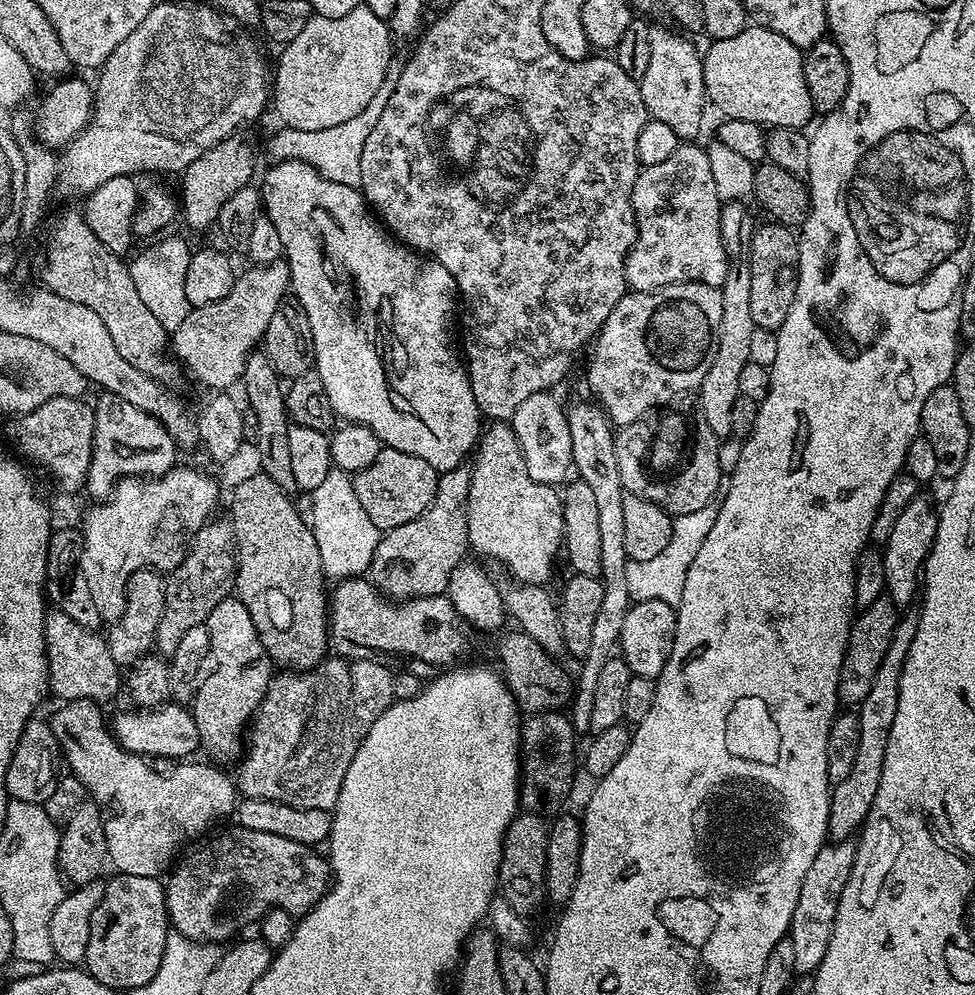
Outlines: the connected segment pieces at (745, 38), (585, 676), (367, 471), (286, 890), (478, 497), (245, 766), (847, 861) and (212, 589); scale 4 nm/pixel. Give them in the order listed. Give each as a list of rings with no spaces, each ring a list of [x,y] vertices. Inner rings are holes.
[[[749,26],[734,38],[712,40],[709,45],[702,56],[704,94],[721,117],[754,122],[768,130],[804,130],[813,123],[812,91],[804,73],[805,53],[790,38],[782,38],[769,28]]]
[[[580,400],[577,402],[577,404],[568,404],[566,411],[568,414],[568,425],[570,426],[570,436],[571,436],[571,450],[572,450],[572,462],[573,462],[573,469],[575,470],[575,473],[579,476],[579,479],[586,482],[586,484],[590,487],[590,490],[594,493],[594,502],[597,503],[597,509],[598,509],[598,530],[599,530],[599,542],[602,546],[601,549],[601,555],[602,555],[602,562],[600,563],[600,577],[603,582],[603,596],[602,596],[602,603],[601,603],[601,609],[598,610],[598,615],[596,619],[594,620],[594,627],[593,627],[593,637],[590,640],[590,647],[587,650],[587,654],[581,659],[580,664],[582,664],[580,668],[580,672],[577,676],[574,682],[574,689],[573,689],[573,695],[571,697],[570,701],[570,709],[572,708],[572,712],[570,711],[570,719],[572,722],[573,727],[575,728],[575,731],[580,734],[584,734],[588,732],[588,728],[590,726],[590,717],[592,710],[594,710],[594,693],[595,693],[595,687],[598,686],[598,677],[599,677],[599,671],[602,670],[603,666],[605,666],[606,662],[608,661],[609,657],[613,655],[613,652],[615,651],[615,648],[617,647],[617,644],[619,643],[619,638],[621,636],[622,632],[622,623],[623,619],[626,618],[626,614],[628,613],[628,609],[630,609],[632,605],[632,599],[630,590],[627,589],[627,577],[626,577],[626,566],[628,565],[628,555],[626,554],[626,526],[623,523],[623,505],[622,505],[622,498],[624,495],[626,495],[626,484],[624,481],[624,468],[623,465],[620,465],[618,462],[618,456],[617,456],[617,448],[616,448],[616,434],[613,428],[613,425],[610,423],[608,415],[604,413],[604,409],[600,407],[599,403],[591,402],[592,404],[587,404],[586,401]]]
[[[387,446],[381,447],[378,458],[374,458],[370,466],[352,476],[354,494],[358,494],[362,510],[366,510],[370,522],[381,530],[402,526],[402,522],[421,516],[430,502],[434,502],[439,481],[436,468],[430,466],[430,462]]]
[[[233,826],[229,832],[214,837],[205,848],[198,849],[180,869],[177,867],[167,877],[166,895],[171,927],[197,942],[225,942],[228,939],[231,941],[231,936],[239,928],[251,922],[252,912],[281,907],[292,913],[293,917],[303,916],[305,912],[312,911],[312,907],[330,887],[330,865],[321,853],[319,856],[316,852],[319,851],[315,847],[282,838],[278,834],[262,834],[262,830]]]
[[[508,422],[487,425],[477,443],[471,469],[470,490],[467,492],[469,547],[498,560],[502,563],[499,565],[517,580],[527,584],[547,583],[563,543],[561,493],[553,485],[536,483],[531,478],[521,443]]]
[[[332,654],[313,668],[280,670],[273,675],[260,709],[250,721],[246,747],[242,752],[244,761],[240,764],[240,773],[234,776],[239,791],[245,797],[286,802],[306,810],[335,809],[338,794],[342,790],[342,778],[346,778],[346,770],[350,770],[358,743],[358,725],[352,719],[352,687],[348,665],[347,659]]]
[[[852,840],[825,843],[824,848],[818,850],[818,858],[814,858],[806,878],[802,878],[802,894],[798,894],[798,906],[794,906],[794,918],[787,934],[793,940],[797,973],[815,974],[822,958],[826,958],[826,946],[830,946],[830,938],[836,932],[838,902],[842,890],[846,890],[855,857],[856,846]]]
[[[213,518],[201,526],[187,545],[184,560],[164,581],[164,609],[156,631],[155,651],[170,658],[182,642],[182,634],[207,621],[210,610],[233,591],[236,579],[236,545],[231,519]]]

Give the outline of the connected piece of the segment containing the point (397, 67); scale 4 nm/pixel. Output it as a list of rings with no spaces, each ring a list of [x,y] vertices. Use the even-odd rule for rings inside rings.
[[[398,60],[390,62],[385,79],[380,83],[380,88],[370,103],[357,116],[324,130],[294,130],[288,127],[279,127],[279,131],[268,142],[268,154],[273,163],[280,163],[286,160],[302,161],[317,169],[324,177],[340,185],[350,185],[359,187],[361,182],[361,158],[362,149],[369,138],[371,130],[374,130],[375,123],[379,116],[386,110],[386,105],[390,102],[390,97],[394,94],[394,89],[401,78],[403,63]]]

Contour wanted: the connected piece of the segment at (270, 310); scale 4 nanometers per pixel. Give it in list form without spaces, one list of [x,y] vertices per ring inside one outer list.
[[[277,262],[263,266],[249,267],[249,272],[240,272],[232,284],[230,294],[218,302],[210,302],[193,307],[186,314],[185,320],[170,332],[170,352],[200,384],[212,388],[208,390],[228,390],[232,383],[239,381],[244,375],[244,366],[249,354],[263,341],[266,328],[274,316],[274,312],[285,299],[290,288],[290,277],[287,263]]]

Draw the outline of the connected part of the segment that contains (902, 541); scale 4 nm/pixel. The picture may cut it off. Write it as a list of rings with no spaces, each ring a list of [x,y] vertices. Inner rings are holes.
[[[918,494],[898,514],[898,522],[894,522],[894,530],[890,530],[883,549],[884,565],[886,566],[886,582],[884,583],[887,595],[897,606],[908,606],[912,599],[917,599],[922,588],[922,573],[924,559],[932,550],[932,543],[938,530],[938,518],[940,517],[937,505],[932,505],[932,500],[924,494]]]

